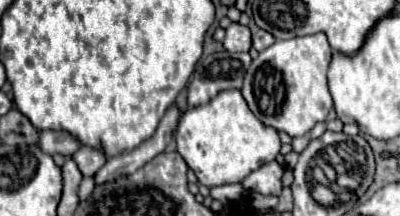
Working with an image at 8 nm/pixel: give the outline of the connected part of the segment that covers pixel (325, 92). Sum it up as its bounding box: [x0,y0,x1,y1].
[242,32,337,138]

